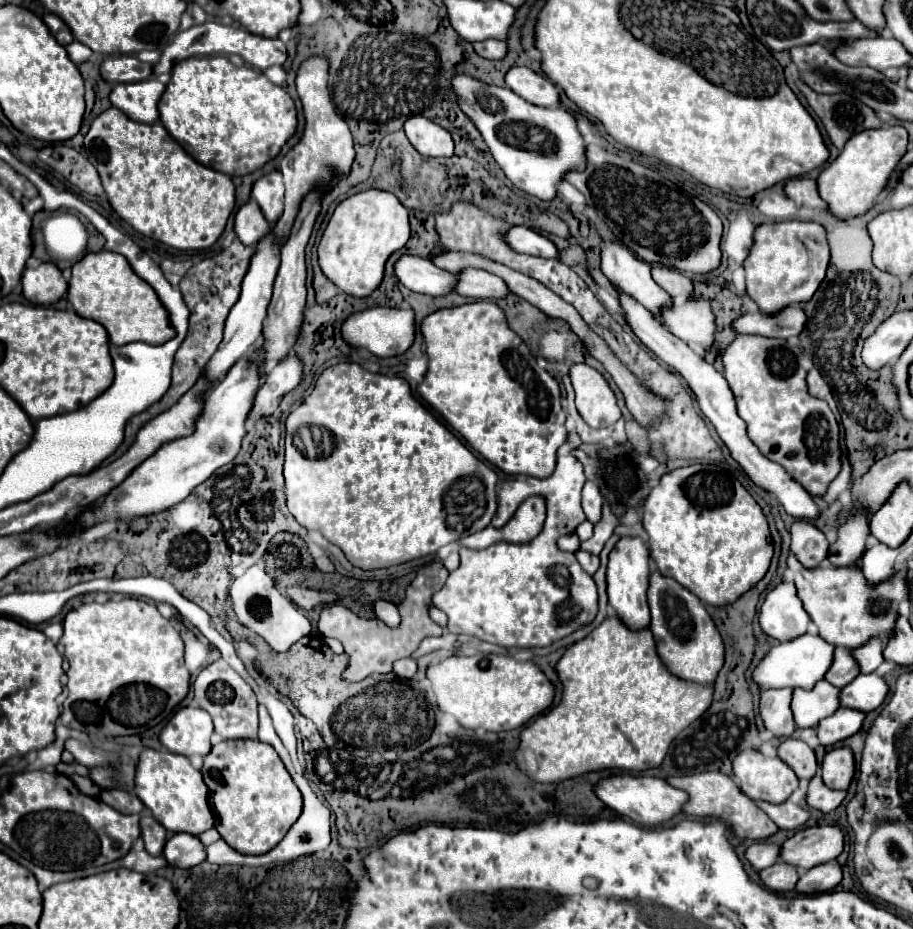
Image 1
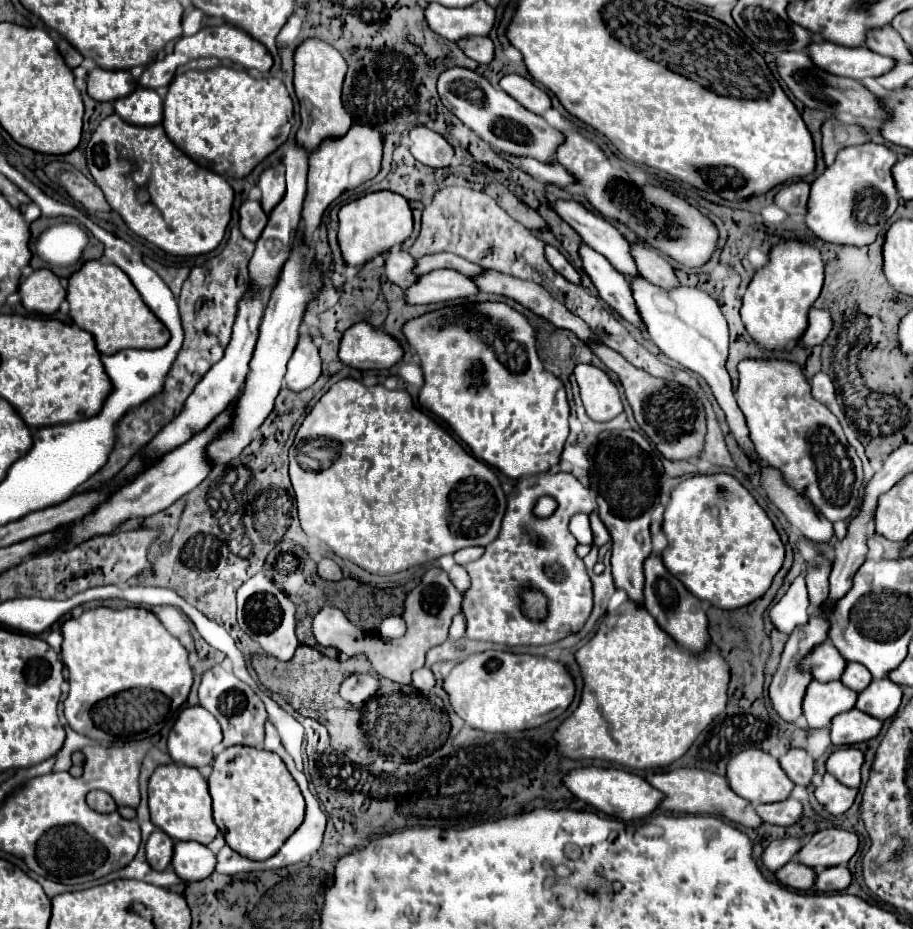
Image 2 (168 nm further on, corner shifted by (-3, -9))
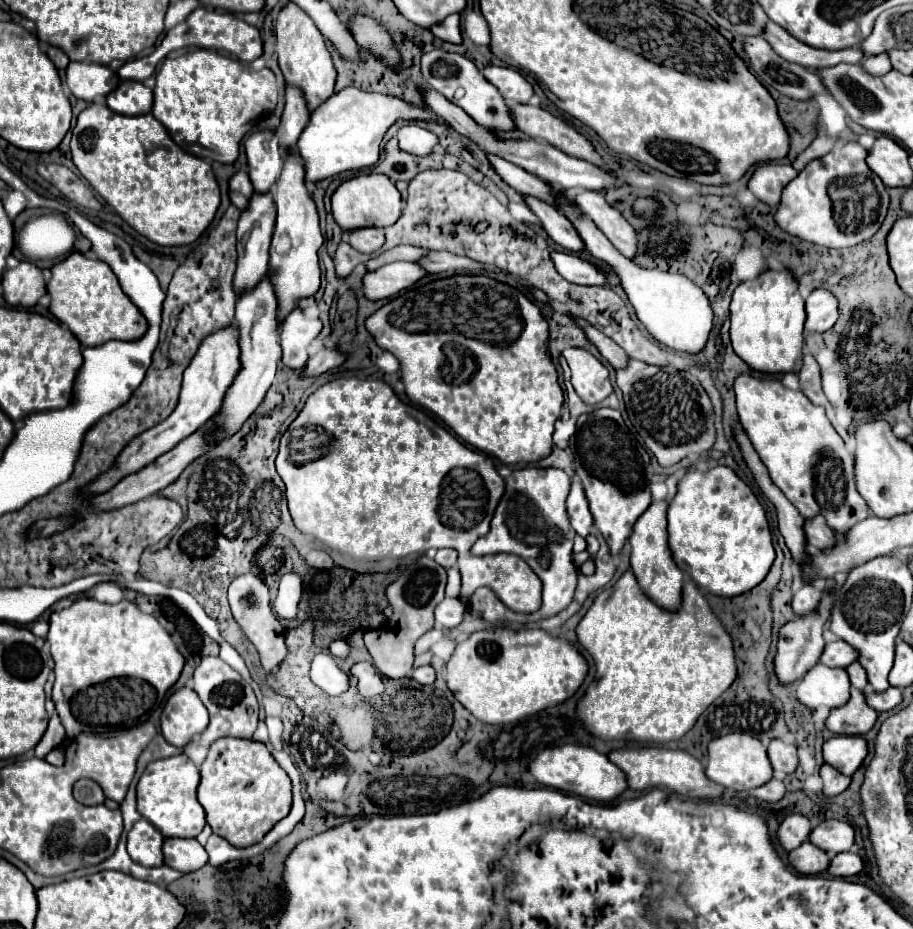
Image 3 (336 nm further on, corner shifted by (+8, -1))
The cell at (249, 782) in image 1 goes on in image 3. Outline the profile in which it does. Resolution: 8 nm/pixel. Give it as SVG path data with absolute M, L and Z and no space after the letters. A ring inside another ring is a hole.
M219 738L211 744L201 766L201 784L197 788L199 804L205 808L207 824L215 834L239 848L257 844L275 820L291 810L291 780L275 762L263 742L243 738Z

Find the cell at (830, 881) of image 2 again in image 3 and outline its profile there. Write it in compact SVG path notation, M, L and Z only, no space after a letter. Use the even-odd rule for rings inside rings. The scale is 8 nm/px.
M843 852L831 858L831 866L829 866L829 874L831 876L839 876L839 878L847 878L847 876L855 876L863 870L863 860L859 854L855 852Z

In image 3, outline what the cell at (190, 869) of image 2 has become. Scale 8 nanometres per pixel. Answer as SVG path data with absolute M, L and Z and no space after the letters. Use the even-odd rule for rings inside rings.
M165 838L165 864L187 874L207 864L207 852L195 838Z

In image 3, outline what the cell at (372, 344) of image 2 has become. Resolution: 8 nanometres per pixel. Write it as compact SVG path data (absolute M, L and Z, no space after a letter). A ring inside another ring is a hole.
M323 348L323 350L319 350L319 352L313 356L313 360L307 362L307 366L301 370L301 376L303 376L303 378L315 378L315 376L319 376L319 374L331 370L331 368L341 366L341 364L345 362L345 358L347 358L347 356L345 356L343 352Z

